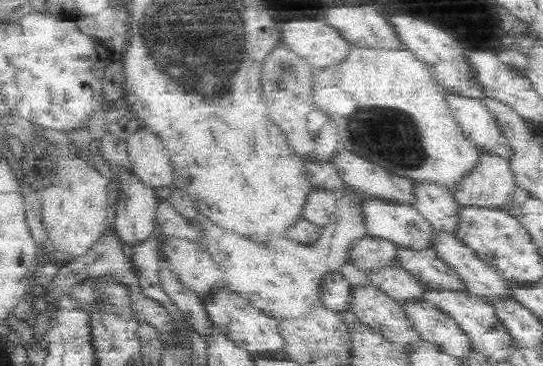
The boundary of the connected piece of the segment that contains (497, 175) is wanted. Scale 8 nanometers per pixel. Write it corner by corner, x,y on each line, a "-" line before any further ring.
484,151
478,155
474,167
452,185
451,192
454,200
461,206
491,206
491,208
504,209
507,196
515,186
516,182
512,176
508,158

